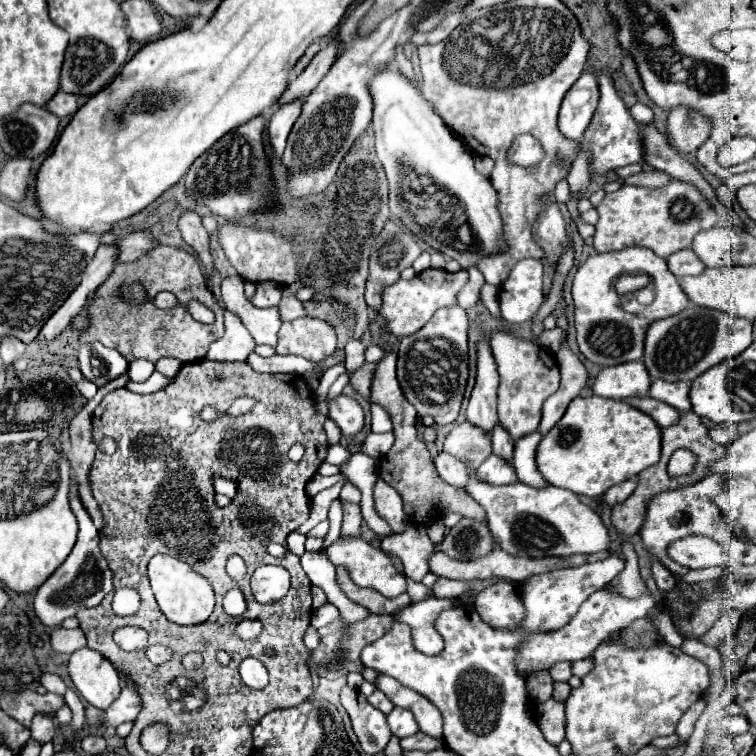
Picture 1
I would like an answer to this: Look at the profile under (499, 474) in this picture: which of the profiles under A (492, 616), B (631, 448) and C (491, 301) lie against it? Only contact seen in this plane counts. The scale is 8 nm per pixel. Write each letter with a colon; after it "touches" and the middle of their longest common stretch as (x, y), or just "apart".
A: apart
B: apart
C: apart

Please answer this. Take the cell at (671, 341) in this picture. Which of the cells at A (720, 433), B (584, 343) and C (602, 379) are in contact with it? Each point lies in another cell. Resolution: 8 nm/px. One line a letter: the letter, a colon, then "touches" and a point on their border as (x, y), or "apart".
A: apart
B: touches (658, 319)
C: touches (646, 369)

